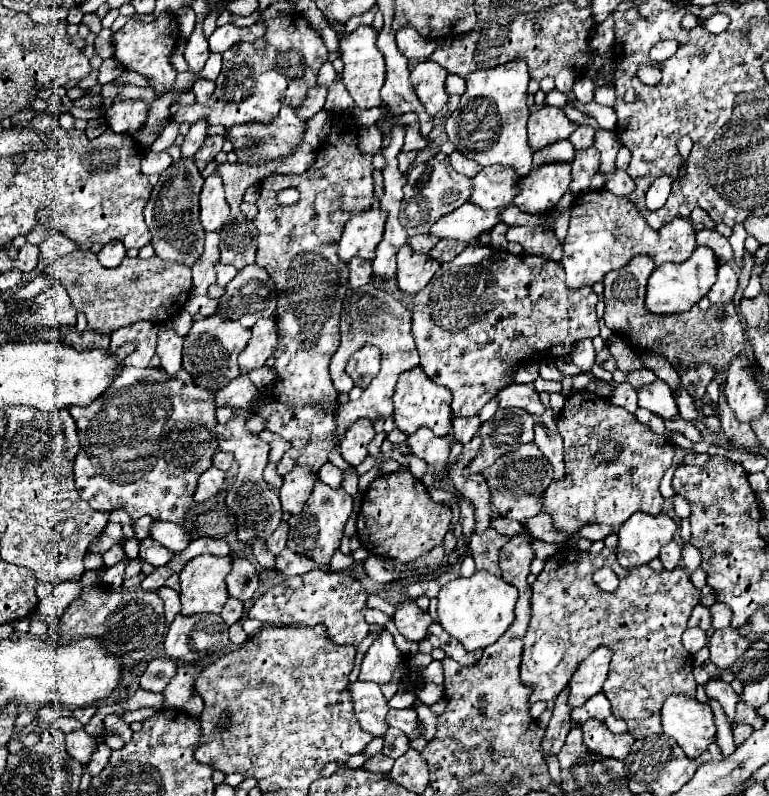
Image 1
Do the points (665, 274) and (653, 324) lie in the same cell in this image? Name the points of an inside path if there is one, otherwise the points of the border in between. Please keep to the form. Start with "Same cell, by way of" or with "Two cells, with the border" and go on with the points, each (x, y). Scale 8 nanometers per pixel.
Two cells, with the border (655, 267), (654, 272), (648, 279), (645, 296), (646, 309), (648, 309), (649, 312), (657, 314), (683, 313), (688, 312), (695, 304), (698, 304)

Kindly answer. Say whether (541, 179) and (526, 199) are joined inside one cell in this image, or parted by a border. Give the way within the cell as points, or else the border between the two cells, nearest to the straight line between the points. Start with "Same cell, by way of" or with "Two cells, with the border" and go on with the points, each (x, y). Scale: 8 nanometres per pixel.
Same cell, by way of (541, 195)

